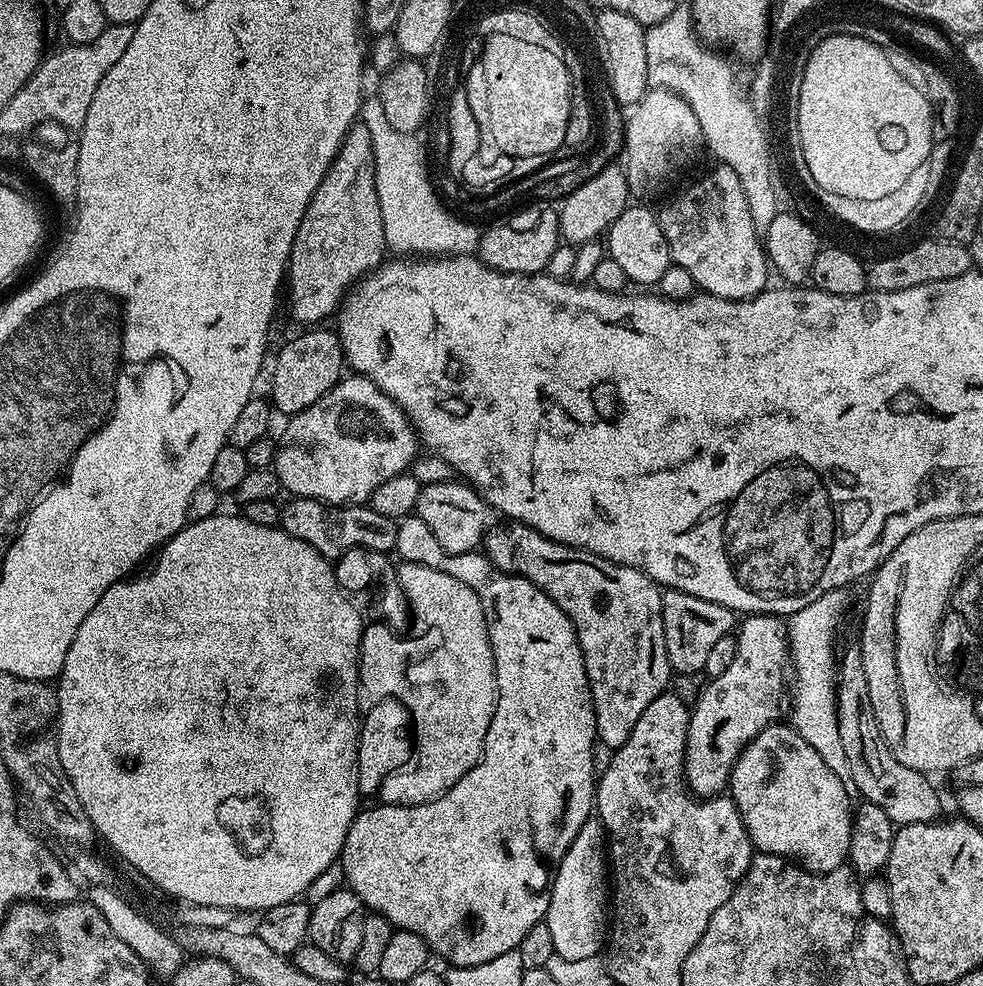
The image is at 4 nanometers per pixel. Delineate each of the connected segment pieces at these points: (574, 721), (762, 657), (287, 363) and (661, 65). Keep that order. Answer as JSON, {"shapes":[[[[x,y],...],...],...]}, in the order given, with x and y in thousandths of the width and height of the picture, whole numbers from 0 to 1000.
{"shapes":[[[[424,521],[412,523],[410,527],[406,528],[403,532],[403,554],[401,557],[402,563],[407,563],[406,566],[410,571],[416,572],[417,570],[425,570],[433,574],[442,574],[442,578],[450,578],[450,582],[458,582],[458,586],[466,586],[466,590],[474,590],[482,598],[482,602],[486,602],[486,611],[490,611],[490,623],[494,623],[494,635],[498,643],[498,655],[503,659],[503,671],[505,672],[505,719],[503,720],[503,728],[498,728],[498,740],[494,740],[494,753],[492,754],[492,765],[489,767],[487,773],[483,775],[477,783],[470,785],[470,789],[466,789],[466,793],[462,793],[462,797],[458,797],[458,801],[454,801],[445,811],[438,811],[435,815],[426,815],[425,817],[409,817],[408,815],[389,815],[384,814],[383,819],[371,818],[369,822],[363,823],[362,828],[358,832],[356,842],[352,846],[352,854],[350,855],[350,862],[344,869],[344,874],[350,879],[350,890],[353,900],[357,901],[360,907],[364,907],[364,911],[369,915],[371,922],[374,925],[384,925],[389,931],[393,931],[398,935],[400,942],[409,945],[420,945],[430,951],[435,957],[436,962],[440,967],[444,966],[452,974],[457,974],[455,977],[462,982],[473,982],[474,980],[490,980],[490,976],[498,976],[498,972],[507,972],[507,968],[515,968],[516,966],[524,966],[529,960],[531,951],[535,951],[535,947],[539,944],[539,939],[550,936],[557,928],[557,903],[562,899],[562,890],[564,881],[570,872],[576,866],[576,862],[580,858],[580,854],[584,854],[584,850],[588,846],[588,842],[592,842],[592,838],[600,831],[604,824],[604,812],[606,810],[606,793],[608,775],[606,779],[606,759],[608,760],[608,747],[606,745],[606,721],[602,715],[602,701],[600,700],[600,691],[598,690],[598,681],[594,674],[594,664],[590,658],[590,652],[586,646],[586,637],[580,631],[580,627],[576,622],[565,613],[551,598],[547,598],[547,594],[543,594],[543,590],[539,590],[533,584],[524,584],[518,580],[507,578],[504,574],[496,569],[496,565],[492,563],[491,559],[483,558],[481,560],[474,560],[470,562],[455,561],[454,558],[446,552],[446,547],[442,544],[440,539],[433,529],[429,527]]],[[[761,623],[752,630],[748,638],[749,658],[747,671],[743,671],[734,684],[723,687],[720,695],[712,702],[712,707],[702,718],[700,728],[700,747],[696,758],[696,790],[700,793],[700,802],[709,809],[731,807],[742,798],[745,781],[752,771],[755,761],[761,758],[776,738],[783,738],[795,729],[793,717],[800,714],[800,690],[798,694],[798,677],[803,676],[804,660],[802,634],[792,625]]],[[[317,331],[306,337],[309,337],[306,341],[301,341],[286,351],[285,358],[281,361],[281,374],[277,377],[276,409],[282,419],[290,418],[290,423],[293,424],[319,412],[323,404],[331,402],[348,384],[346,372],[349,374],[352,369],[345,340],[341,336],[333,337],[330,331]]],[[[690,4],[681,17],[675,18],[669,24],[660,25],[656,29],[655,38],[657,39],[657,71],[660,88],[662,90],[675,89],[690,94],[702,108],[714,130],[717,149],[721,150],[731,165],[743,168],[747,176],[751,178],[756,196],[760,199],[760,209],[766,222],[768,235],[775,241],[792,215],[789,202],[787,202],[787,190],[783,185],[786,162],[784,147],[781,134],[776,131],[778,130],[776,123],[769,120],[765,114],[765,108],[756,90],[754,93],[742,63],[728,55],[727,50],[716,45],[709,35],[703,7],[698,4]]]]}

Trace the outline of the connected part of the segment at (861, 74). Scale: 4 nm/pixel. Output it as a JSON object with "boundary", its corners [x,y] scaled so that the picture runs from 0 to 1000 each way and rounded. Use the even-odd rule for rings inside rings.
{"boundary":[[[846,37],[832,44],[820,63],[814,93],[808,101],[808,132],[815,137],[816,156],[835,196],[881,202],[885,198],[914,193],[916,183],[925,180],[937,166],[944,165],[950,147],[944,99],[907,66],[902,55],[898,48],[881,39]]]}

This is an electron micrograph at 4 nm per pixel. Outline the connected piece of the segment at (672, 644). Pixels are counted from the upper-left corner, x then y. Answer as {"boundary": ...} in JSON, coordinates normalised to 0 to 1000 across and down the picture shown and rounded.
{"boundary":[[[693,596],[677,599],[673,603],[673,639],[678,647],[680,673],[685,683],[715,683],[723,657],[736,645],[742,644],[746,637],[747,622],[730,611],[718,611],[718,606],[698,602]]]}

